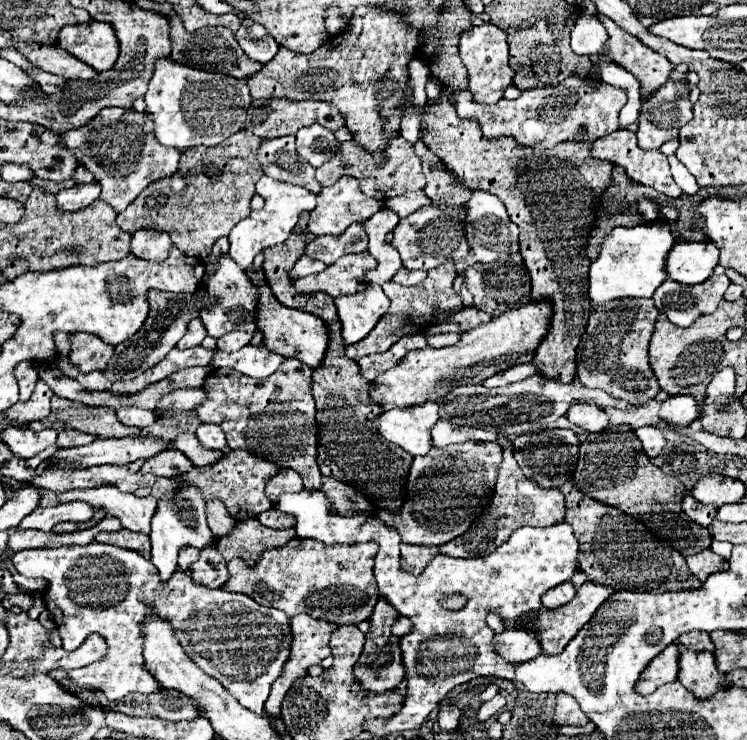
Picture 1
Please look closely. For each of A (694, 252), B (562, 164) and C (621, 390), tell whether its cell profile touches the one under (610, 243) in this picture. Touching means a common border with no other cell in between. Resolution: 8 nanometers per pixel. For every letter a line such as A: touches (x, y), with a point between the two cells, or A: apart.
A: touches (666, 259)
B: touches (588, 285)
C: touches (621, 298)

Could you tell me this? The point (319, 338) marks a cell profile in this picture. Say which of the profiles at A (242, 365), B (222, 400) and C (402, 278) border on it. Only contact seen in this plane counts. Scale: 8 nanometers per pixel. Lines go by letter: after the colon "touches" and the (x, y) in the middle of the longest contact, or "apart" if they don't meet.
A: touches (274, 351)
B: touches (300, 361)
C: apart

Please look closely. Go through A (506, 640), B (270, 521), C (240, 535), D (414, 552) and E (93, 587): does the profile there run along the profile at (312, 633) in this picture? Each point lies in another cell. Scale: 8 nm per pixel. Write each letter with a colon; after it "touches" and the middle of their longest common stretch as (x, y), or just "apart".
A: apart
B: apart
C: apart
D: apart
E: touches (282, 667)

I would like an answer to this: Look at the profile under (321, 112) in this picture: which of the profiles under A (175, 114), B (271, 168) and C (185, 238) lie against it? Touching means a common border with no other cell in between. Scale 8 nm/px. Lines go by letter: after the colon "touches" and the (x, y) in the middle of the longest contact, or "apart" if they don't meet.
A: touches (246, 113)
B: touches (278, 136)
C: touches (253, 134)

